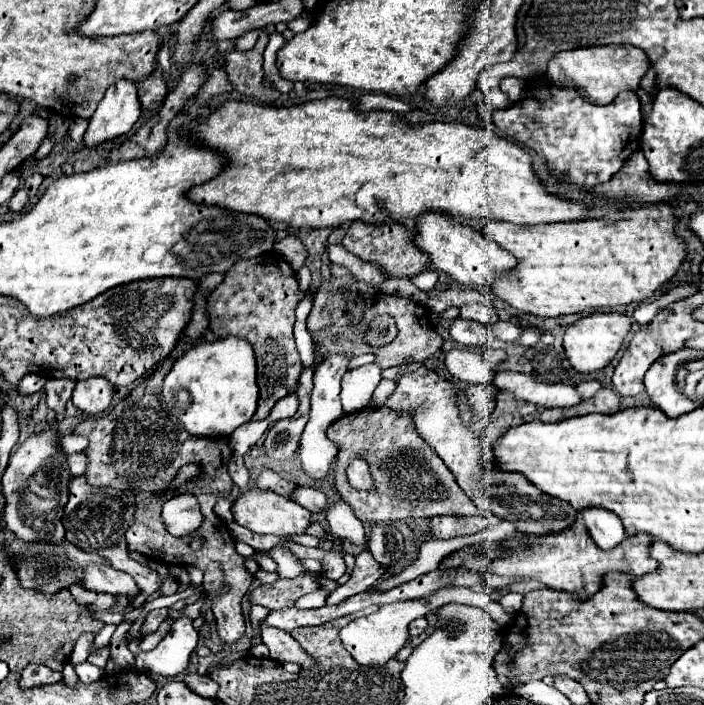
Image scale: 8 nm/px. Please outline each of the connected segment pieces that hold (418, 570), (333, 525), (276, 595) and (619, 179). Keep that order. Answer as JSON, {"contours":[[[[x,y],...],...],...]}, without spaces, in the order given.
{"contours":[[[[472,535],[472,537],[454,537],[454,539],[448,539],[448,541],[426,541],[420,547],[418,559],[410,567],[406,567],[404,571],[400,571],[392,579],[384,580],[373,589],[387,591],[390,590],[390,587],[394,588],[406,583],[406,581],[412,581],[420,575],[426,575],[428,571],[434,571],[446,555],[450,555],[450,553],[462,549],[462,547],[474,545],[474,543],[480,543],[480,541],[476,541],[476,535]]],[[[338,501],[338,503],[330,505],[330,509],[326,513],[326,519],[328,519],[328,535],[320,543],[322,549],[330,549],[332,547],[332,541],[336,537],[338,539],[346,539],[346,541],[350,541],[354,545],[364,545],[366,543],[364,527],[352,515],[352,509],[348,507],[348,503]]],[[[304,573],[294,579],[280,579],[274,585],[258,585],[250,591],[250,603],[262,605],[270,611],[294,607],[296,599],[300,599],[306,593],[312,593],[320,587],[318,577]]],[[[636,151],[624,165],[626,167],[622,167],[622,171],[618,171],[616,177],[598,185],[596,189],[592,189],[592,193],[600,193],[610,199],[630,197],[636,203],[668,201],[680,193],[680,185],[656,183],[648,175],[648,163],[642,151]]]]}

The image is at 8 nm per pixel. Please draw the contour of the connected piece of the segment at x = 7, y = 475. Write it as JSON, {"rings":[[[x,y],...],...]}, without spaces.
{"rings":[[[48,429],[42,431],[38,435],[32,435],[24,441],[22,447],[18,447],[14,451],[14,455],[8,461],[8,467],[2,475],[2,495],[6,499],[6,507],[2,513],[2,519],[6,523],[6,529],[10,529],[16,539],[24,541],[24,543],[62,543],[64,541],[64,525],[62,525],[62,511],[64,505],[68,501],[68,493],[66,493],[66,483],[68,477],[64,473],[64,477],[60,475],[56,479],[56,495],[52,499],[40,499],[36,495],[36,503],[28,503],[26,501],[26,493],[28,493],[28,481],[40,471],[40,469],[52,469],[56,463],[60,465],[60,461],[64,461],[60,449],[56,447],[56,431]]]}

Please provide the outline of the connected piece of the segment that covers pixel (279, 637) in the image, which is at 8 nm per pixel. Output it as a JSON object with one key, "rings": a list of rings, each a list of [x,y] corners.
{"rings":[[[262,623],[262,641],[268,645],[270,657],[274,661],[280,661],[280,663],[292,661],[292,663],[298,663],[302,669],[316,667],[316,659],[310,653],[306,653],[300,647],[300,643],[286,631],[264,627],[264,623]]]}

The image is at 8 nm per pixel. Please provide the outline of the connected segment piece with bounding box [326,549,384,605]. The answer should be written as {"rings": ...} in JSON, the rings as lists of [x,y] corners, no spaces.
{"rings":[[[368,549],[362,551],[362,553],[358,553],[350,581],[344,583],[340,589],[336,589],[328,597],[326,605],[336,605],[336,603],[340,603],[342,599],[346,599],[350,595],[356,595],[360,591],[368,591],[383,573],[383,567],[372,557],[372,553]]]}

